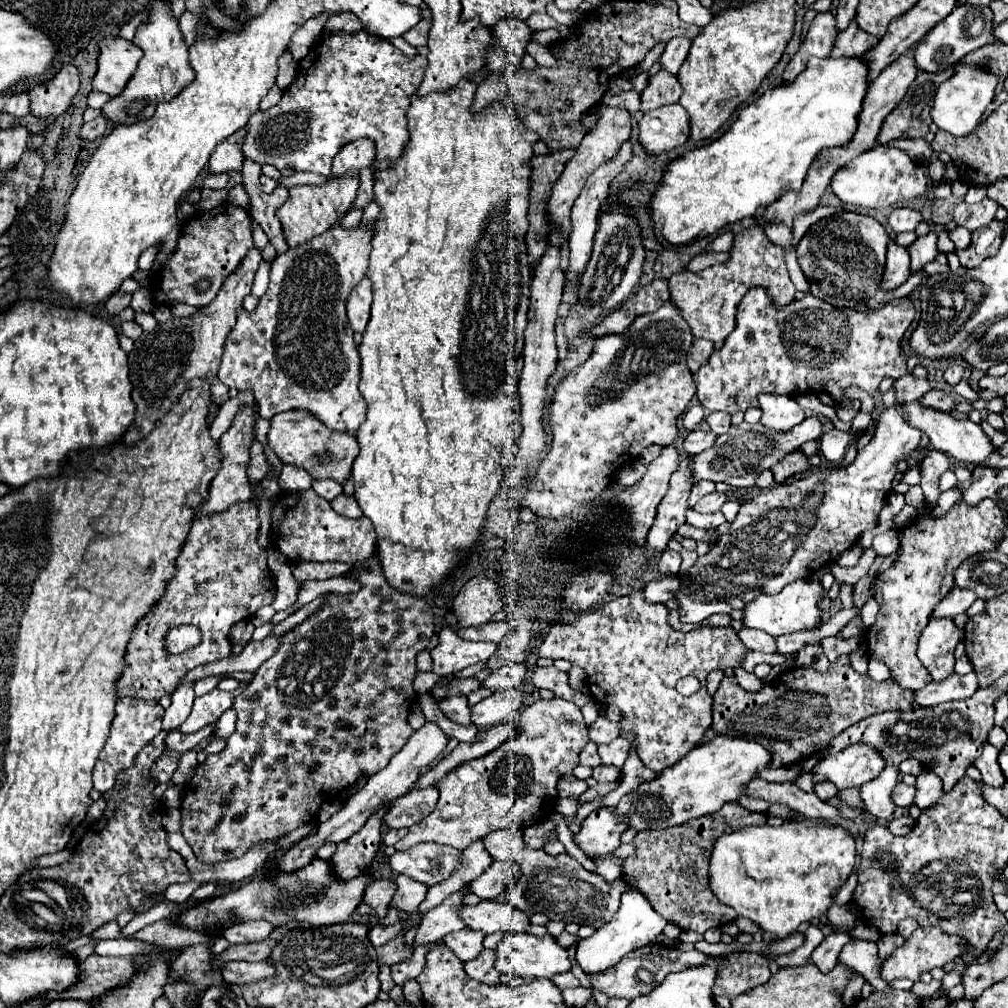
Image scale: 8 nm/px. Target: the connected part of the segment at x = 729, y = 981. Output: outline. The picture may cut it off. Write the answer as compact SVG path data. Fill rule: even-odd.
M736 953L730 955L728 965L718 967L718 979L714 983L714 995L742 995L752 987L758 987L770 979L768 961L762 953Z

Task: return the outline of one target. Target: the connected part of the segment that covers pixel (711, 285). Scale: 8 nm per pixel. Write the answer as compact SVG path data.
M752 225L750 229L742 229L734 235L734 245L726 263L712 265L700 273L682 271L668 279L670 301L690 325L692 335L714 343L724 341L730 331L734 331L734 311L752 287L766 289L776 309L784 309L788 303L792 303L796 293L794 283L788 277L784 249L770 243L760 225Z

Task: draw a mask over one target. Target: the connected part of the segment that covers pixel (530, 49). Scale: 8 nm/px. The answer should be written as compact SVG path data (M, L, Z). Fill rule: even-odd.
M530 39L530 43L526 45L526 53L532 55L538 65L544 65L544 67L556 67L556 65L558 65L556 59L552 57L552 53L548 51L548 47L536 43L534 39Z

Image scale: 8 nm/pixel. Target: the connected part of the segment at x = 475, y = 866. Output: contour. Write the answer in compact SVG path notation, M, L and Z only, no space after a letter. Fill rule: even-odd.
M482 839L474 841L472 847L466 847L462 851L462 859L460 859L460 865L458 869L448 877L448 881L444 881L442 885L438 883L436 887L432 887L428 891L428 899L418 907L418 913L420 917L428 911L432 911L434 907L438 907L446 897L450 897L452 893L460 891L462 887L466 887L470 881L474 881L484 869L487 869L493 862L492 857L482 845Z

